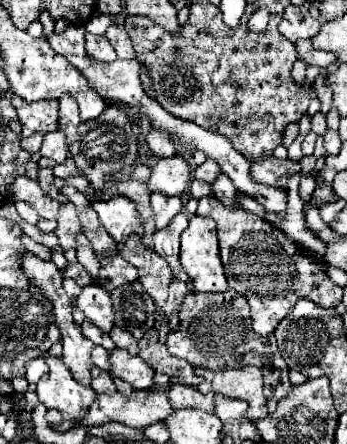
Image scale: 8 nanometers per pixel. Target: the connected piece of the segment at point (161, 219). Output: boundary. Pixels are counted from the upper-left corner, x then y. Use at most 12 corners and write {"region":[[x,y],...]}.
{"region":[[151,193],[157,229],[183,209],[181,197]]}

